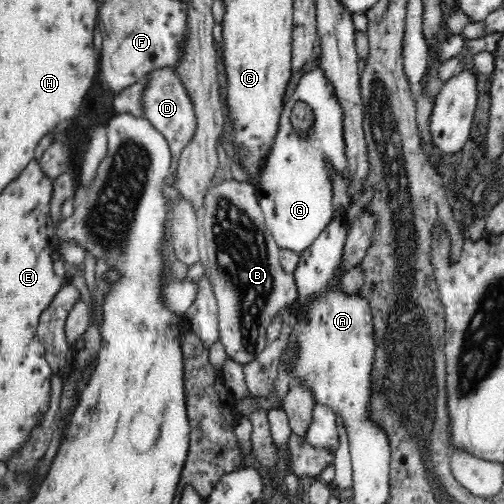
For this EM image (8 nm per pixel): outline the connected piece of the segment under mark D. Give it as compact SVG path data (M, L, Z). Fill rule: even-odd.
M156 67L149 70L144 76L140 102L143 117L149 120L150 124L160 134L164 135L170 146L172 164L170 164L169 175L166 176L165 180L169 179L177 173L179 155L188 144L188 140L193 137L195 131L195 114L190 97L172 67Z

